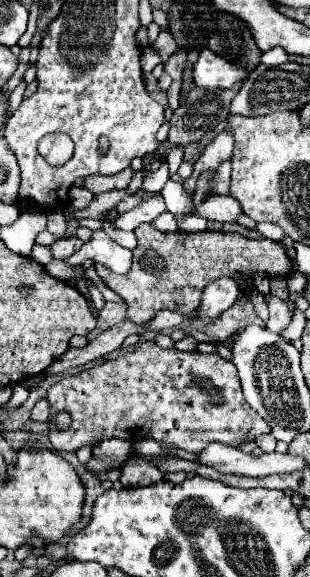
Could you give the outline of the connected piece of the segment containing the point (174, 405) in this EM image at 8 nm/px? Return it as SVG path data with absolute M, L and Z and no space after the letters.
M143 342L133 352L121 354L115 360L105 360L91 370L61 378L49 388L47 400L51 404L51 416L59 410L67 410L73 416L73 424L65 432L51 432L49 418L49 440L59 452L77 452L81 446L95 446L105 438L141 440L153 436L157 442L165 442L197 454L213 440L227 446L239 446L247 436L271 432L269 424L245 402L237 378L237 368L229 360L221 358L217 352L201 354L181 352L177 348L163 350L155 342Z

